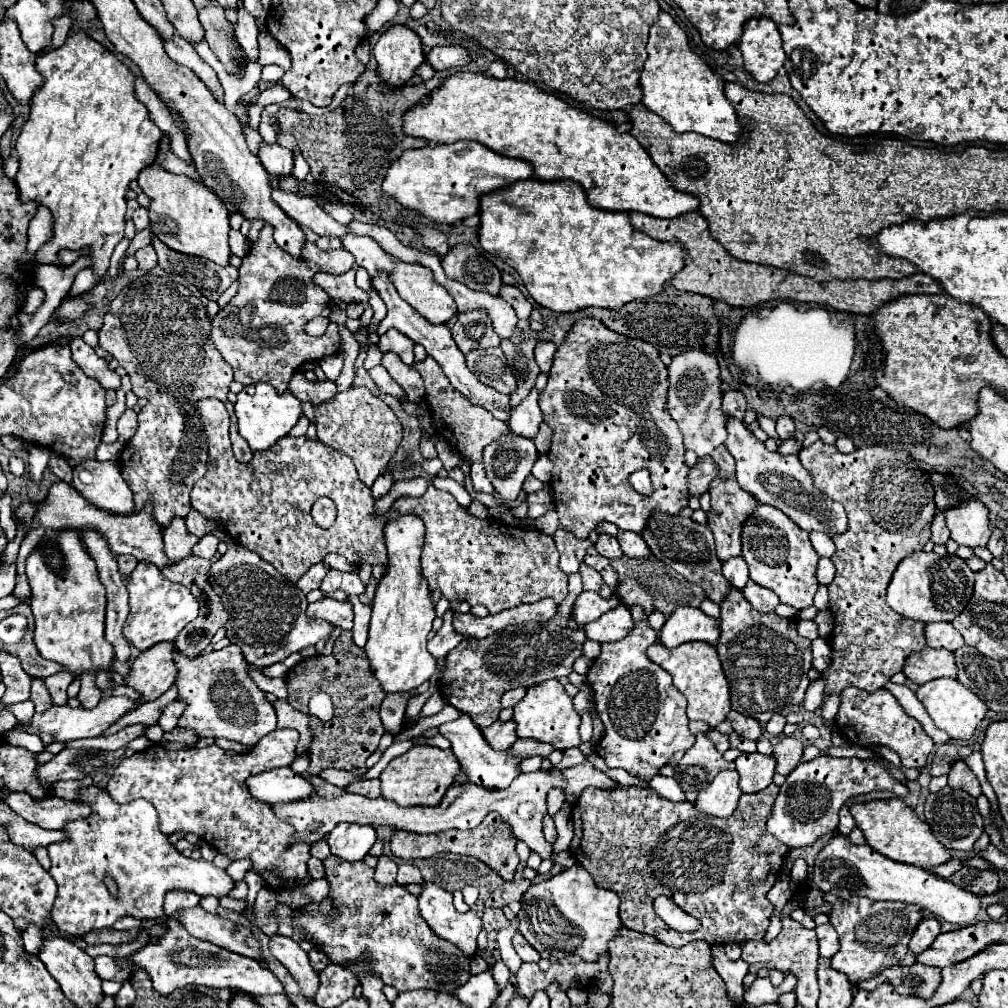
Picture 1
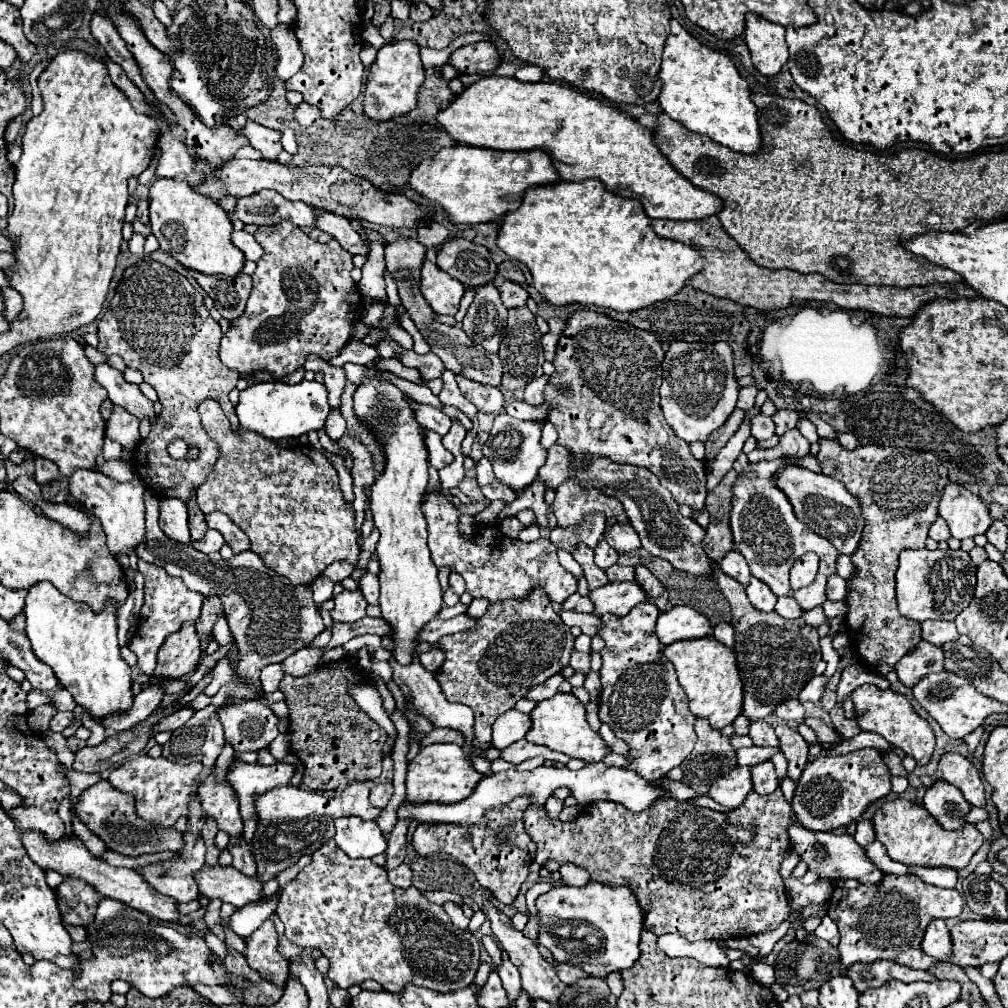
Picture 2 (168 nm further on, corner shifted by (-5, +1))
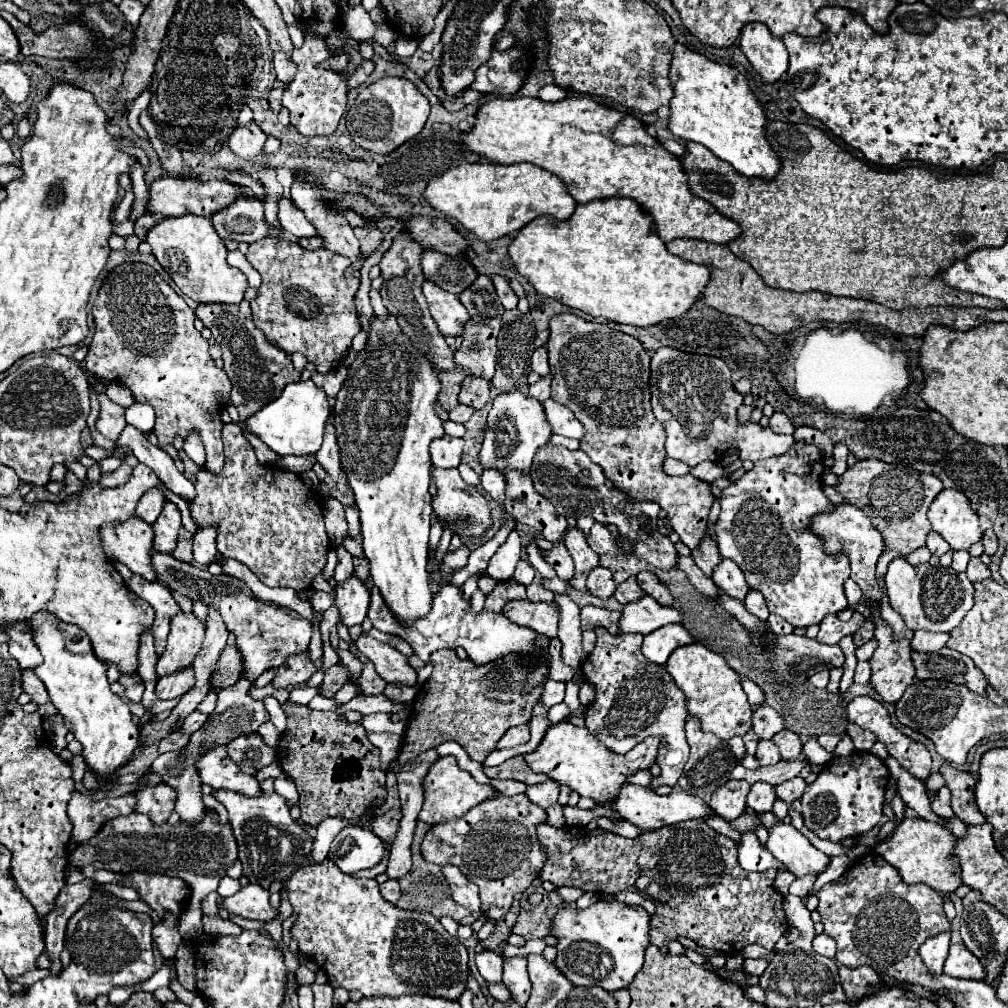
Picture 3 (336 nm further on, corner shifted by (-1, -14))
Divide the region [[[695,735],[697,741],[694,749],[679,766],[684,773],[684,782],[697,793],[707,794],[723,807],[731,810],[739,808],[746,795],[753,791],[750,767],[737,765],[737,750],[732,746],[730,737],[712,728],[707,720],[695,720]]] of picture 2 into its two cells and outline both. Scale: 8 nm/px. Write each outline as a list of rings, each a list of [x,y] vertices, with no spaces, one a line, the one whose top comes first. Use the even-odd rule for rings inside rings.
[[[697,718],[695,720],[695,735],[697,735],[697,741],[694,749],[679,767],[684,773],[684,782],[697,793],[705,795],[715,780],[728,775],[733,768],[736,768],[737,750],[732,746],[730,737],[723,736],[720,731],[712,728],[705,719]]]
[[[737,765],[728,775],[715,780],[706,794],[723,807],[735,810],[751,791],[753,783],[750,767]]]

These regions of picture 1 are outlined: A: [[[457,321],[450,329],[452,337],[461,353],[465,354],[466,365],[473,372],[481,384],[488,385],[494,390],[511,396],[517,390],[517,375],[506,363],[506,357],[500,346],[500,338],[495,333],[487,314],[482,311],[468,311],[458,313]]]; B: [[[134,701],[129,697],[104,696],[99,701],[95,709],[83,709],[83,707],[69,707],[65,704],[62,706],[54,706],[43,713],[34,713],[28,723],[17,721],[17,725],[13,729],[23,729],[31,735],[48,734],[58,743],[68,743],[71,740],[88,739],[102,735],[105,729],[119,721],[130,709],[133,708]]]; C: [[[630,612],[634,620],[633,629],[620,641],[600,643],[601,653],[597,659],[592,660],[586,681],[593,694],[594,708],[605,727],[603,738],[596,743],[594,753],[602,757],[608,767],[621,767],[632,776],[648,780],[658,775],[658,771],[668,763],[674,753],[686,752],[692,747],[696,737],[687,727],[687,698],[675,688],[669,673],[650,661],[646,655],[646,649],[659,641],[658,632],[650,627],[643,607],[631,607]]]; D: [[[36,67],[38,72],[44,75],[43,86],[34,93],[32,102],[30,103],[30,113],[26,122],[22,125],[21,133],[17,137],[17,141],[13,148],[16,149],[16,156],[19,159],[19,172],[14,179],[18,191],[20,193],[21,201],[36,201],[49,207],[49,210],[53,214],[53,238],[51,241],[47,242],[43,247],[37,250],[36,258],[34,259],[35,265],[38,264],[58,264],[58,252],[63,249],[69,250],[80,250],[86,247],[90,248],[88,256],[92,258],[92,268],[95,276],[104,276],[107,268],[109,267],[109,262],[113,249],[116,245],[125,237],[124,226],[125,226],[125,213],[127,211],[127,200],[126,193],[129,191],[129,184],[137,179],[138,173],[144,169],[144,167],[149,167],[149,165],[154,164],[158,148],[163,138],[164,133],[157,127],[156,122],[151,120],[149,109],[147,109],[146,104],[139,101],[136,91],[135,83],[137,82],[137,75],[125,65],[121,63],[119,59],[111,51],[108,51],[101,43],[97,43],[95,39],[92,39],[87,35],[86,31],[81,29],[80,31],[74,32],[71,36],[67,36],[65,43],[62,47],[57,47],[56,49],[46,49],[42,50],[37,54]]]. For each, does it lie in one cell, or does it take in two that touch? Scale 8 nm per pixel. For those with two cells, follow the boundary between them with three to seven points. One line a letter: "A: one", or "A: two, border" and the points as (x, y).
A: two, border (499, 346), (477, 348), (469, 350), (465, 354)
B: one
C: one
D: one

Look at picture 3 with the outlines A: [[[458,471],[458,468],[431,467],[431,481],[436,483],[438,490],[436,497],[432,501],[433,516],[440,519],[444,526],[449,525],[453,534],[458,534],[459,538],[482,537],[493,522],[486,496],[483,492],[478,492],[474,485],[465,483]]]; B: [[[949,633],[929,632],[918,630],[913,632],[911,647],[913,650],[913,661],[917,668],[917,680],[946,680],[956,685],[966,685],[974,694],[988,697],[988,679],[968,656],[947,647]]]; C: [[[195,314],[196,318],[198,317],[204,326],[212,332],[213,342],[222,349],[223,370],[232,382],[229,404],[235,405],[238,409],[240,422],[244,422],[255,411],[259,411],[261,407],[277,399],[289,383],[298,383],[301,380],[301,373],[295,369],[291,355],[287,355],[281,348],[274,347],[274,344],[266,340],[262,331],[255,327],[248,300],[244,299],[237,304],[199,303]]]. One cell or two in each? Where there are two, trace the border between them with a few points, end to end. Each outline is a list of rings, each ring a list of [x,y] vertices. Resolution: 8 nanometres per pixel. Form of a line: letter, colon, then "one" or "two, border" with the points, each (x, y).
A: one
B: two, border (946, 646), (932, 652), (913, 651)
C: one

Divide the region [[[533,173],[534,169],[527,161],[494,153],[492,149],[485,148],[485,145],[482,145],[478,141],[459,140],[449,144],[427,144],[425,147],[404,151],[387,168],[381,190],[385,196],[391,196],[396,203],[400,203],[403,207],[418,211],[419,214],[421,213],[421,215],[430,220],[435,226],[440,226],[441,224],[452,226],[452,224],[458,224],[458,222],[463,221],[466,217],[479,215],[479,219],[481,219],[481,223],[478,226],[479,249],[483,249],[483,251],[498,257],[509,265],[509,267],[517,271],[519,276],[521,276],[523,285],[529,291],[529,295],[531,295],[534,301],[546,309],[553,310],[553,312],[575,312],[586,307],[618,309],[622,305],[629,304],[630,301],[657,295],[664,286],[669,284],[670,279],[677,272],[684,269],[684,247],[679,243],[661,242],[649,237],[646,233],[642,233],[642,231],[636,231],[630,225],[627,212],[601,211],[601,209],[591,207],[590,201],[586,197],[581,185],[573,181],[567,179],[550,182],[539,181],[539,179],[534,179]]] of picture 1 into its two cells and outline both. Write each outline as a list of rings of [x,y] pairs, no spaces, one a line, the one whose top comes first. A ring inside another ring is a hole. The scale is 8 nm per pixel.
[[[459,140],[404,151],[387,168],[381,190],[396,203],[421,213],[433,225],[452,226],[466,217],[478,215],[480,195],[515,181],[534,178],[533,173],[534,169],[527,161],[494,153],[478,141]]]
[[[564,179],[515,181],[479,197],[479,249],[512,267],[536,303],[557,313],[586,307],[618,309],[630,301],[661,292],[677,272],[684,269],[684,247],[655,240],[630,225],[627,212],[601,211],[591,207],[581,185]]]

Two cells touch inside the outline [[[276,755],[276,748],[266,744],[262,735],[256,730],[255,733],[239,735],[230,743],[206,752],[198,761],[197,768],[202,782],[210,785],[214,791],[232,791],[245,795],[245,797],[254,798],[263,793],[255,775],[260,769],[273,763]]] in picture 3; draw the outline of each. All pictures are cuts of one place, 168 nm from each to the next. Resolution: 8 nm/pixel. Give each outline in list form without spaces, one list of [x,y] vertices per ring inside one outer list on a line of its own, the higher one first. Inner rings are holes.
[[[258,730],[248,735],[239,735],[225,746],[228,757],[240,768],[240,772],[252,776],[273,763],[277,755],[276,748],[266,744]]]
[[[225,745],[206,752],[197,764],[202,782],[214,791],[232,791],[245,797],[262,795],[262,788],[255,776],[241,773],[236,763],[228,757]]]

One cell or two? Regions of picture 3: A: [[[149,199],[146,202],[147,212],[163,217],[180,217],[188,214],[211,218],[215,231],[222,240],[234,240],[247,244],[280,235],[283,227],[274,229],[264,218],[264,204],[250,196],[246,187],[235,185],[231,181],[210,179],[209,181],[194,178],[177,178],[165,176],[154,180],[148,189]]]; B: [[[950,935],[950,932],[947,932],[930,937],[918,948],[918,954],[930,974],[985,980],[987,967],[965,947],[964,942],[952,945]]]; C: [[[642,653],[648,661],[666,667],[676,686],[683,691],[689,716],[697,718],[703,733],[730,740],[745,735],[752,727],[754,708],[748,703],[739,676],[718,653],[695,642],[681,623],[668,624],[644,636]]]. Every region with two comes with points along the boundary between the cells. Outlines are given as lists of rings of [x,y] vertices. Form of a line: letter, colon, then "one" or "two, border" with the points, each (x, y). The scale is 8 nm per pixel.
A: two, border (251, 197), (240, 197), (235, 202), (221, 208), (211, 217)
B: two, border (951, 944), (948, 947), (948, 952), (943, 962), (942, 970), (944, 974)
C: two, border (694, 642), (683, 644), (676, 648), (669, 655), (664, 665)

